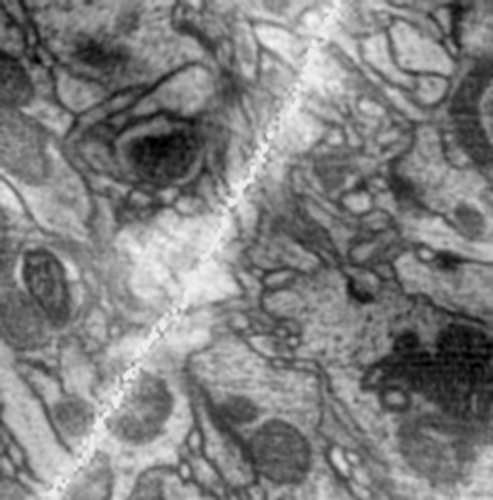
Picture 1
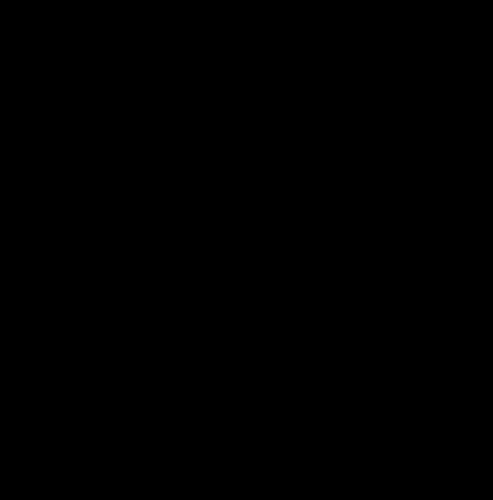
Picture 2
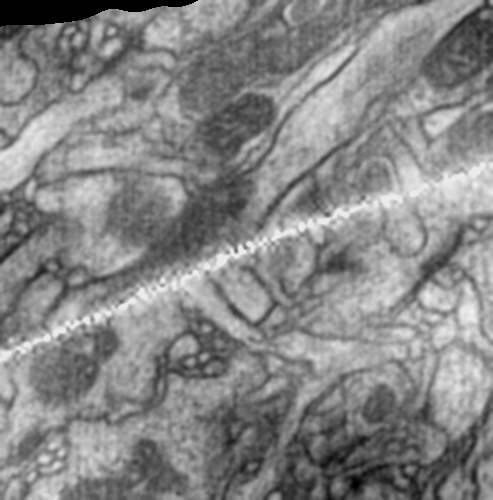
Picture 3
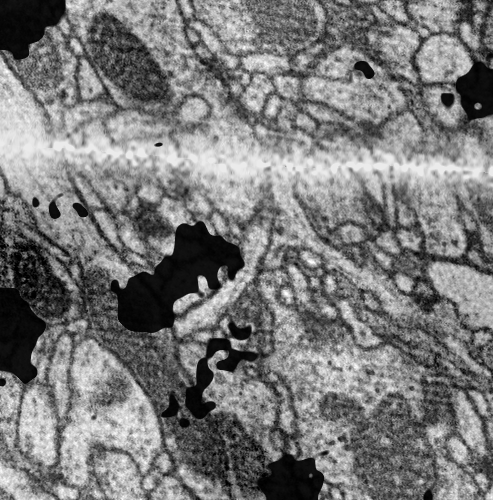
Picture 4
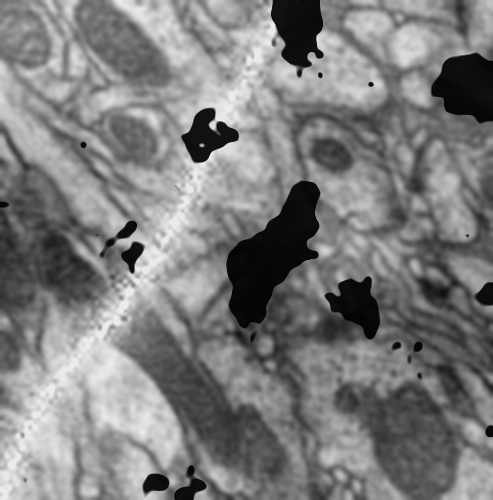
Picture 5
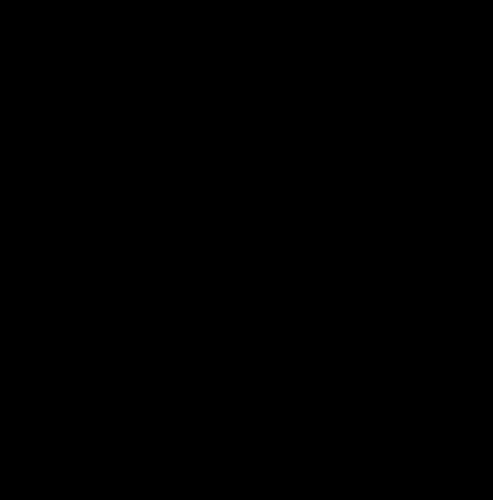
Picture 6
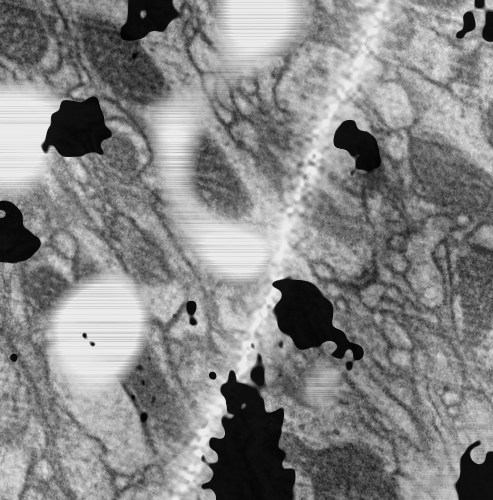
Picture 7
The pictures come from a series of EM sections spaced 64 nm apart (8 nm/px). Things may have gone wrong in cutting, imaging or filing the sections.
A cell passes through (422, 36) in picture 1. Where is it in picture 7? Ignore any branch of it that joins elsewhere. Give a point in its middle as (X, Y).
(392, 102)

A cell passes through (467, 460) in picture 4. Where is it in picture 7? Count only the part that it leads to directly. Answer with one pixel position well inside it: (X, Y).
(403, 488)

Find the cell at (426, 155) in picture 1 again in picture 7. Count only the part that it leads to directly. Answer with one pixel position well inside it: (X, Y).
(423, 277)

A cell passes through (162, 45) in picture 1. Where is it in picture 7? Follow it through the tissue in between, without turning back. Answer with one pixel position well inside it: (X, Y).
(123, 7)

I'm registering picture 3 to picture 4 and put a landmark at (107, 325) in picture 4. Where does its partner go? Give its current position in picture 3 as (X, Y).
(202, 205)

